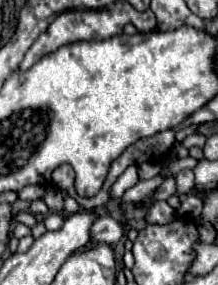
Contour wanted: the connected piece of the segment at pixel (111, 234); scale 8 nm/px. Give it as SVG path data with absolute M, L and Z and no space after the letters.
M103 215L97 221L93 221L93 225L91 225L91 239L89 239L89 243L83 249L91 249L97 243L113 245L121 237L123 237L123 227L115 219L111 219L109 215Z

